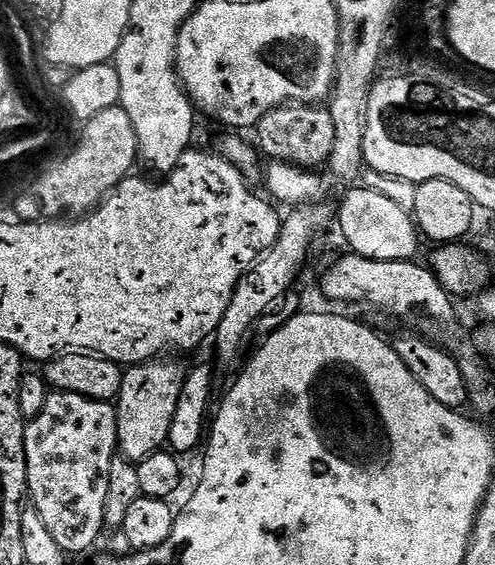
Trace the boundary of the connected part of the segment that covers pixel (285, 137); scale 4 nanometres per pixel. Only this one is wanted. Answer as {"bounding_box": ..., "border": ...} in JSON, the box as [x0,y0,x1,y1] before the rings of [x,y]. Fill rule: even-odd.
{"bounding_box":[255,104,335,168],"border":[[[290,104],[279,106],[263,116],[255,127],[256,145],[266,159],[286,162],[300,168],[321,168],[328,163],[331,148],[335,148],[335,120],[328,109],[317,104]]]}

